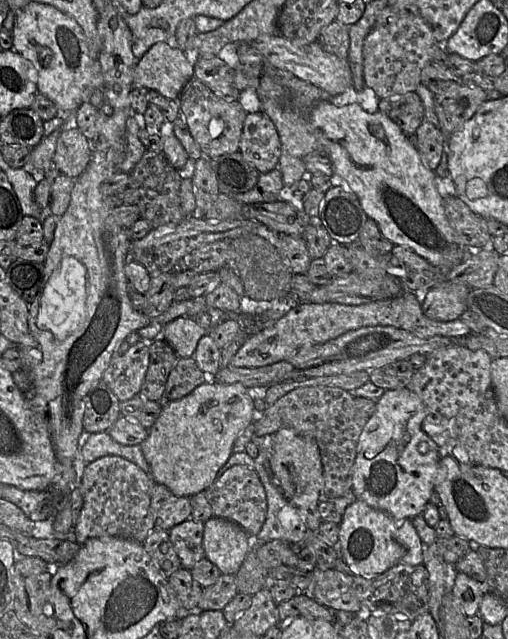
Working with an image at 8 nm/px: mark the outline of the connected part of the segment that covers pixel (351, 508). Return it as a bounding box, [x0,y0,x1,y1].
[340,499,423,577]

